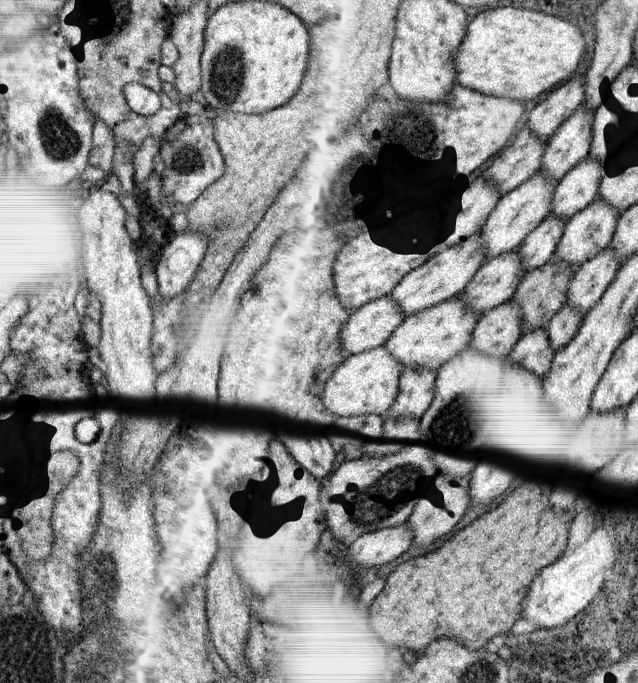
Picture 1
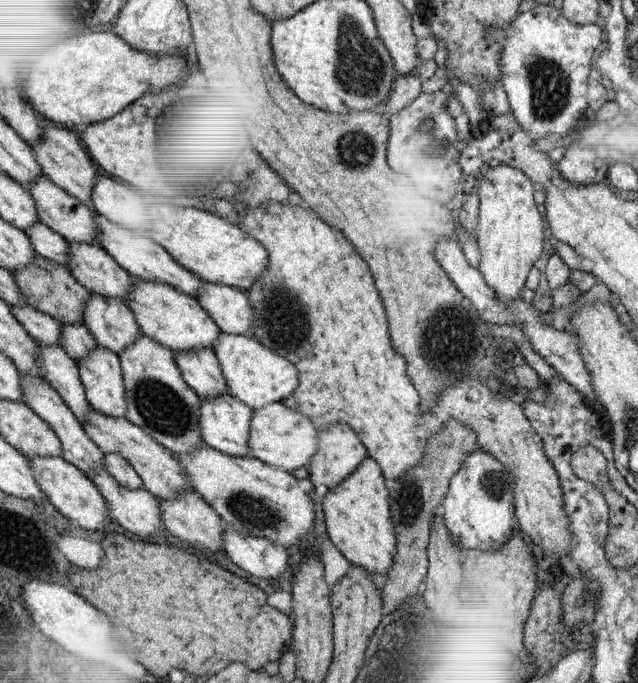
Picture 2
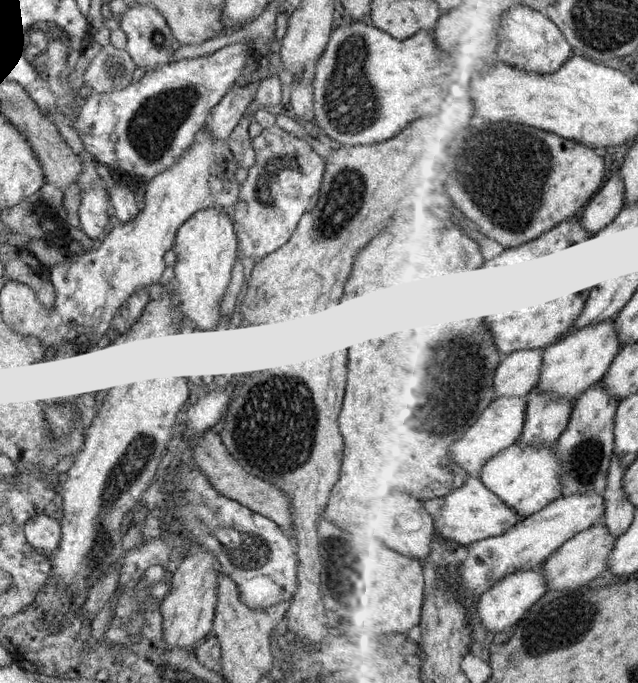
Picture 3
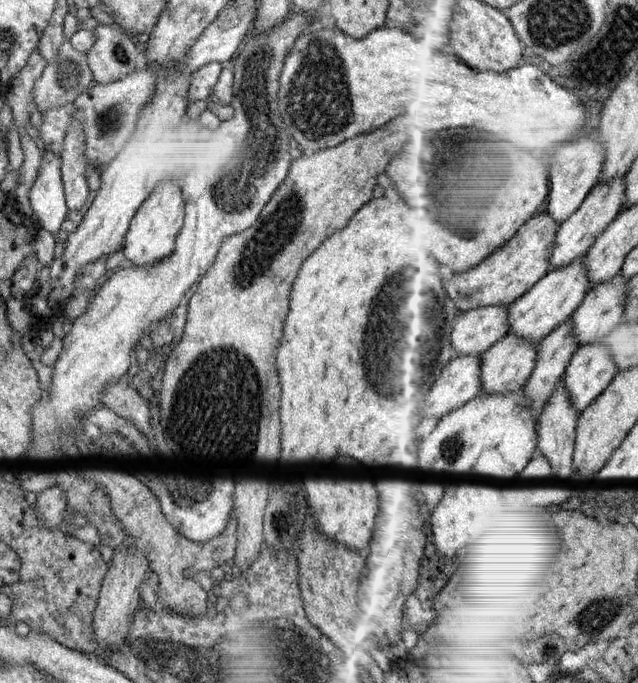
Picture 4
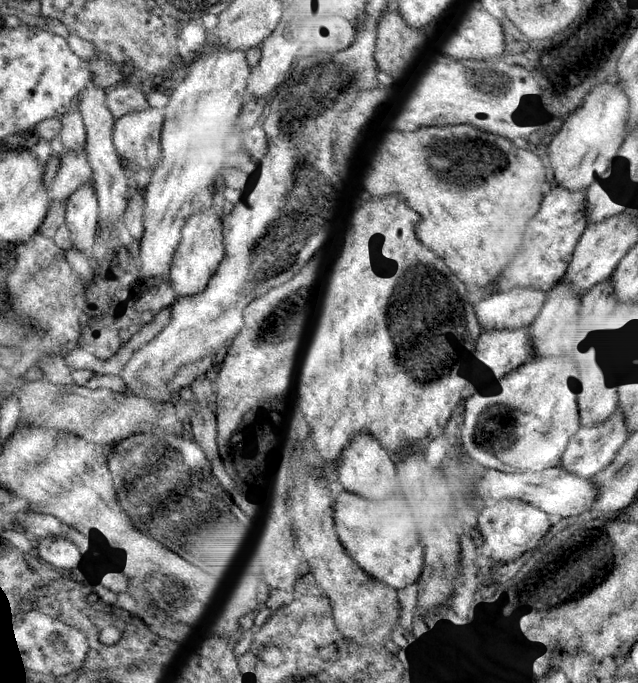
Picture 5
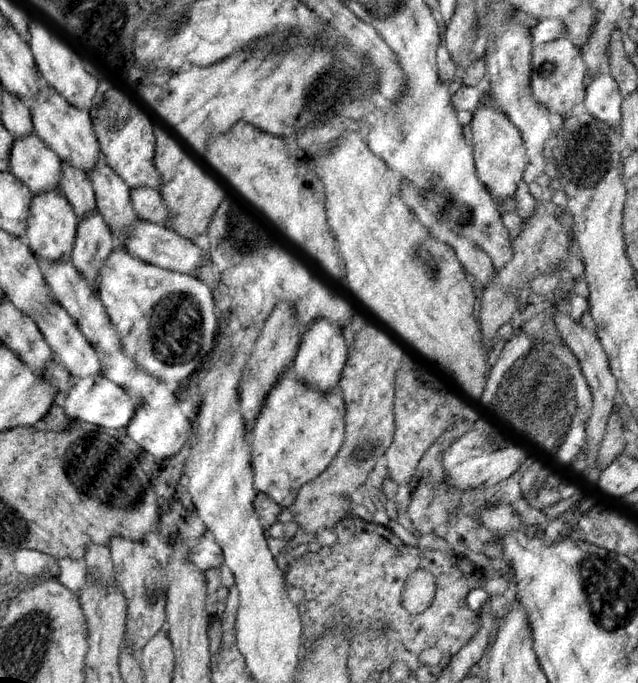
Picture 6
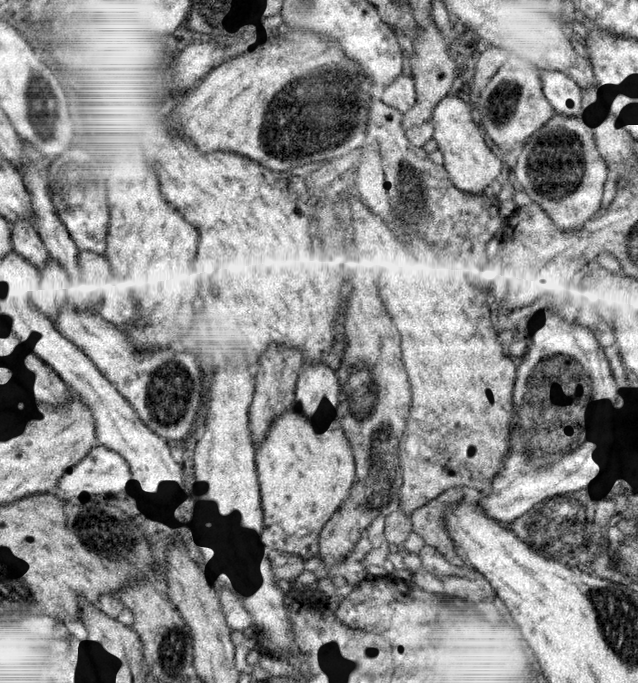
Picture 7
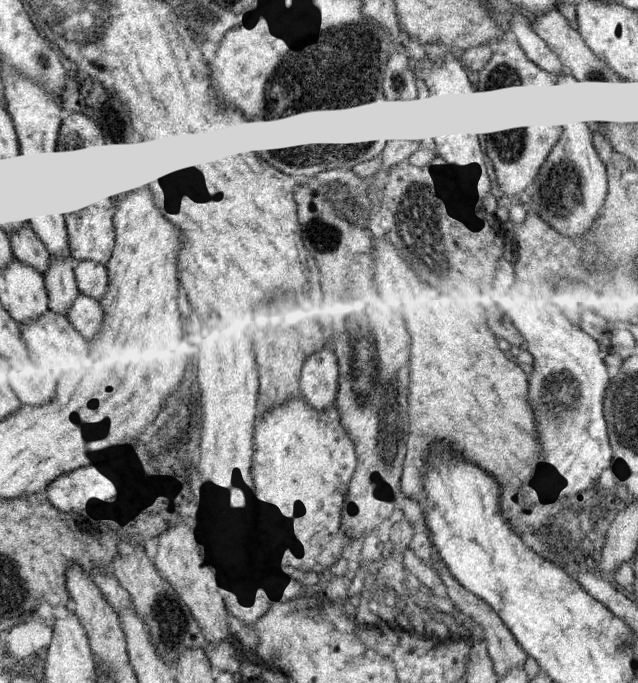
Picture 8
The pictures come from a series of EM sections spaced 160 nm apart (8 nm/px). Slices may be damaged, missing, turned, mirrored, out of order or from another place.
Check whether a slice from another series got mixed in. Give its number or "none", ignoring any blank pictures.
none

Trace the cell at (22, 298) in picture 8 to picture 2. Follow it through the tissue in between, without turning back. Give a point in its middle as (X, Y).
(103, 374)

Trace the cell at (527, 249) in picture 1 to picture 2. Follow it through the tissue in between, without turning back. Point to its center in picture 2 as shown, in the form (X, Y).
(47, 242)

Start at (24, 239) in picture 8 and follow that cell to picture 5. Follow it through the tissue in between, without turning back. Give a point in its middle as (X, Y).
(598, 301)

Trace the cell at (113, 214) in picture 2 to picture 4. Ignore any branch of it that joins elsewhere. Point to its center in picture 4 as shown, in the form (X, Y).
(575, 168)

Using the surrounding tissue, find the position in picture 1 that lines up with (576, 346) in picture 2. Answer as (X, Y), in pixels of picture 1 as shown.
(58, 383)

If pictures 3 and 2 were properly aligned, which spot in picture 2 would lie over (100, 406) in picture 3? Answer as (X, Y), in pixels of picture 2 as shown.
(628, 308)

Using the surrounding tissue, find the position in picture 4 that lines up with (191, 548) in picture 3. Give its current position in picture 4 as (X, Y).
(133, 487)

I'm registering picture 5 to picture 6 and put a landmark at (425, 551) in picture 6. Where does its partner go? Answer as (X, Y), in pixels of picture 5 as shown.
(238, 628)

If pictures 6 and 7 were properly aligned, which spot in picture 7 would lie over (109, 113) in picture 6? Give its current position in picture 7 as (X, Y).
(62, 198)

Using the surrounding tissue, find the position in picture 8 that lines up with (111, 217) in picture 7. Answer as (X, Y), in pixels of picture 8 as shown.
(115, 240)

